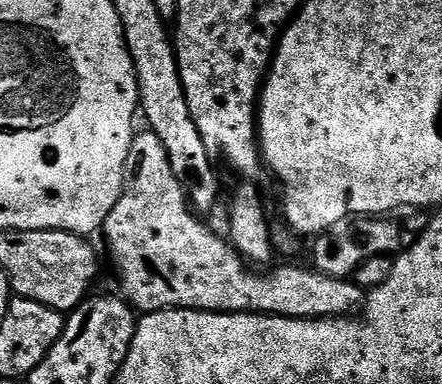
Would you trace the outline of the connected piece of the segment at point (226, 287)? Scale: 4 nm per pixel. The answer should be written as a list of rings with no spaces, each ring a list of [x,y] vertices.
[[[151,132],[137,133],[130,144],[130,152],[126,156],[126,168],[124,169],[124,187],[122,196],[118,204],[110,212],[110,216],[104,221],[102,234],[108,237],[108,250],[112,253],[112,262],[116,265],[116,270],[120,273],[120,282],[124,285],[123,293],[127,301],[131,303],[137,311],[151,312],[153,310],[211,310],[222,314],[275,314],[278,318],[342,318],[352,316],[363,307],[366,301],[366,292],[356,285],[352,278],[335,278],[326,276],[322,271],[304,266],[280,266],[269,269],[269,274],[255,274],[253,267],[237,253],[235,247],[228,240],[220,239],[210,227],[204,222],[199,222],[197,211],[193,209],[188,201],[182,184],[178,184],[178,176],[174,176],[174,168],[170,168],[170,156],[166,156],[166,148],[162,148],[162,140],[154,136]]]

